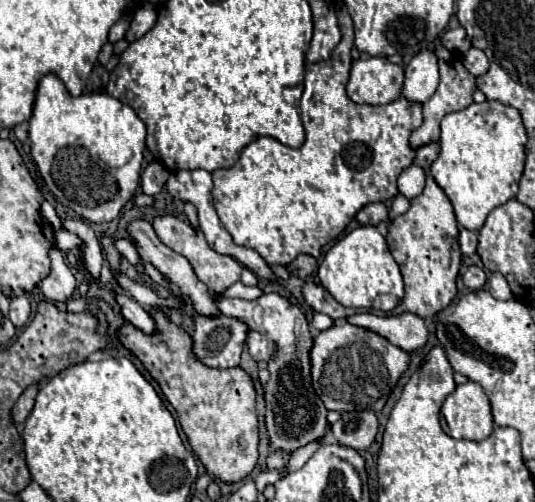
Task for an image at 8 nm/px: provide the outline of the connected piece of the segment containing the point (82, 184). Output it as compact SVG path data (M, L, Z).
M44 76L38 84L28 138L48 190L88 222L114 220L139 186L146 124L132 106L110 98L106 90L70 96L58 76Z

